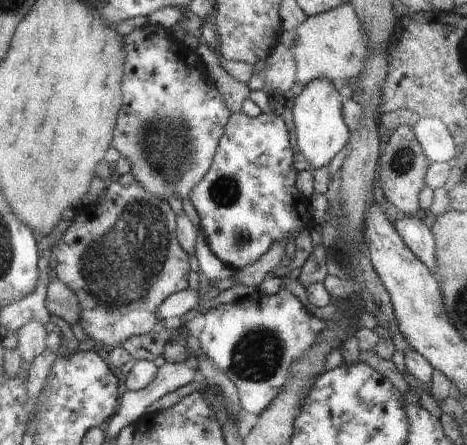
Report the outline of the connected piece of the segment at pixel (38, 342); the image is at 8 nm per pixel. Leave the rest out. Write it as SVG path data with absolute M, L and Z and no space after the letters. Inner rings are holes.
M31 321L17 332L20 339L17 345L25 360L24 371L21 376L27 378L32 368L32 363L48 350L47 335L49 335L49 329L47 329L46 323Z

